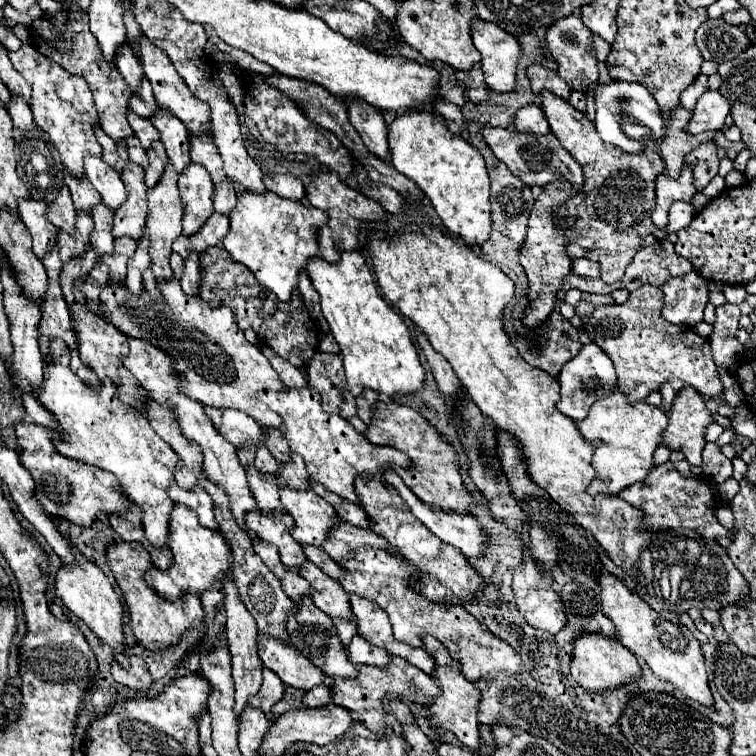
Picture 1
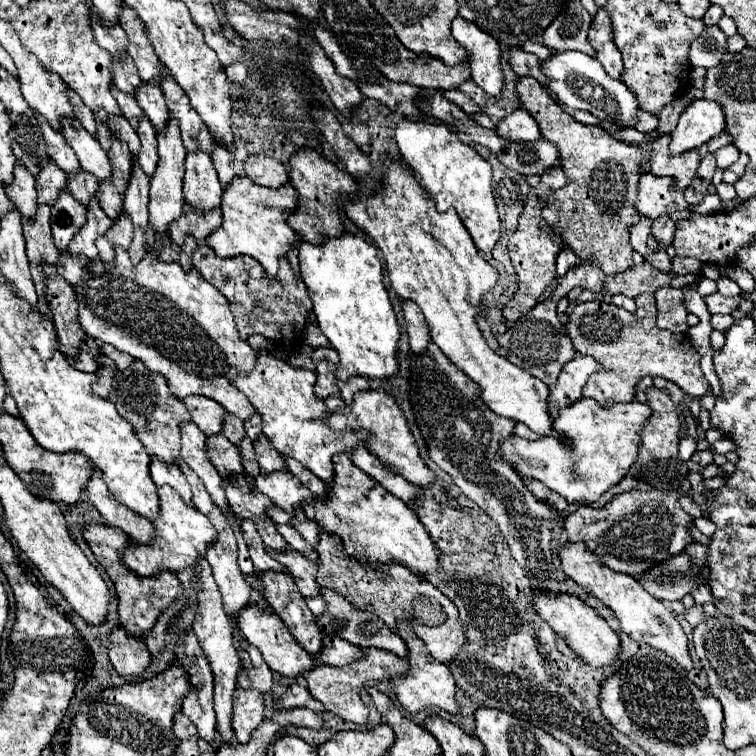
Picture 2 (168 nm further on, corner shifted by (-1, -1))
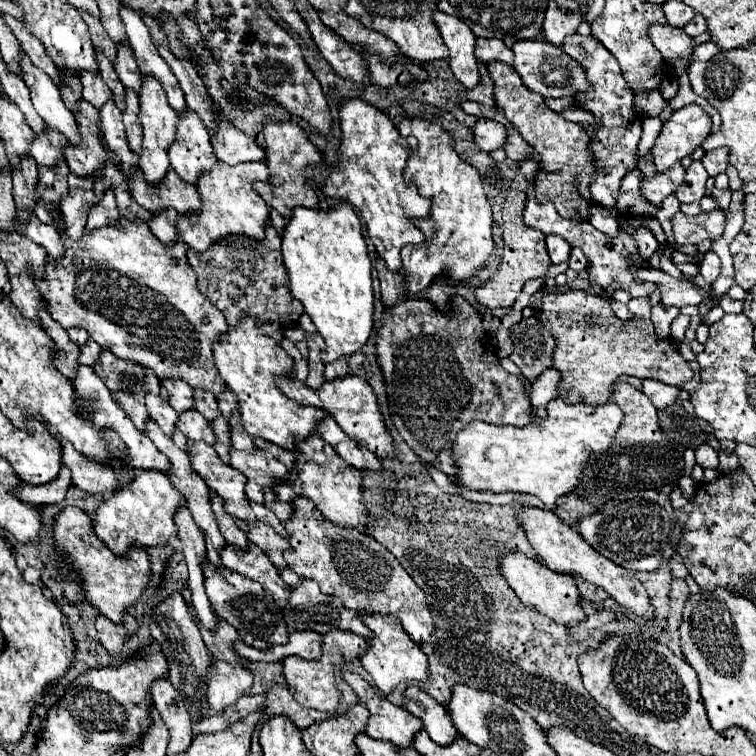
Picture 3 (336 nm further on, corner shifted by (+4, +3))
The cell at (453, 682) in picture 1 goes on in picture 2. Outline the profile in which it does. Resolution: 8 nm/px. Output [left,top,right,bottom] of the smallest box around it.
[392,620,460,718]

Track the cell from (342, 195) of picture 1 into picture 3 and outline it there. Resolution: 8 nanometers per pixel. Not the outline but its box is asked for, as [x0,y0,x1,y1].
[255,122,323,218]

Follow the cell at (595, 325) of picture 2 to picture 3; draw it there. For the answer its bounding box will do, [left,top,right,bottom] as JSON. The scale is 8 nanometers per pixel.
[537,290,693,406]

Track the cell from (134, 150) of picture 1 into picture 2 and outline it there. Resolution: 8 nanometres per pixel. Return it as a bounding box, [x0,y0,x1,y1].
[108,114,140,156]

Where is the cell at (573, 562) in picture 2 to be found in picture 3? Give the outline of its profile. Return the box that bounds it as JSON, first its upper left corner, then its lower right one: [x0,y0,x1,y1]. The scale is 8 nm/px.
[515,506,653,618]

